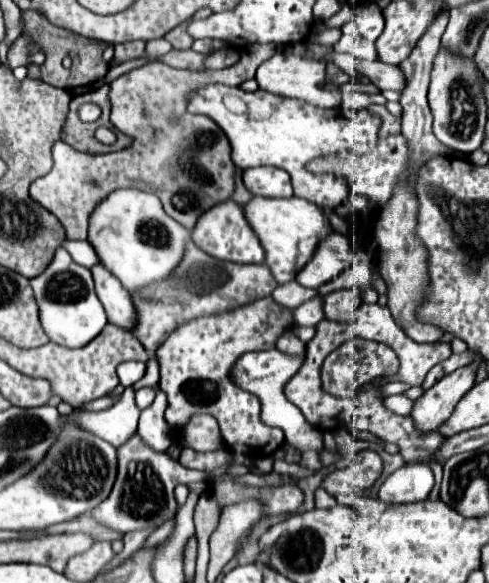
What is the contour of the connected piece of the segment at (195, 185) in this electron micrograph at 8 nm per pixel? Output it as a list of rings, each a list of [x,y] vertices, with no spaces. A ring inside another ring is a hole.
[[[251,45],[249,51],[241,55],[239,63],[219,71],[181,69],[179,77],[179,69],[161,61],[153,61],[115,79],[109,85],[111,123],[119,131],[131,135],[133,145],[117,153],[81,153],[79,157],[77,149],[57,141],[53,145],[53,169],[45,177],[33,181],[29,189],[31,197],[47,207],[53,215],[57,215],[67,231],[67,239],[87,239],[89,217],[95,207],[109,193],[127,187],[155,193],[171,219],[179,221],[187,229],[193,229],[197,219],[207,209],[231,199],[235,191],[235,165],[231,161],[231,145],[223,129],[207,115],[189,115],[185,111],[187,99],[199,87],[211,83],[239,87],[243,81],[255,77],[255,69],[265,59],[275,55],[277,49],[277,45]],[[169,115],[181,115],[181,123],[173,127]],[[135,119],[149,119],[149,125],[135,133]],[[183,179],[187,181],[187,187],[183,187]],[[175,195],[193,195],[193,205],[175,205]]]

